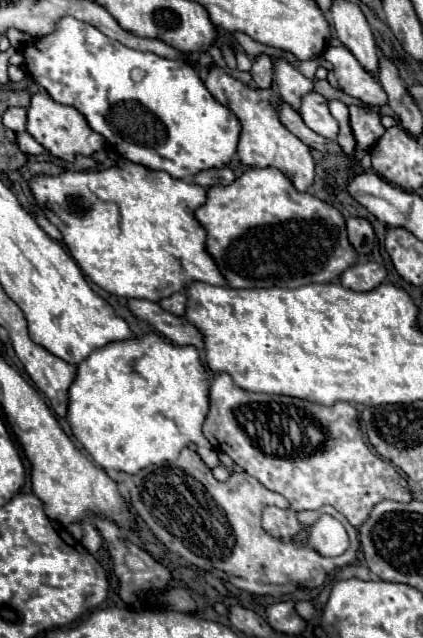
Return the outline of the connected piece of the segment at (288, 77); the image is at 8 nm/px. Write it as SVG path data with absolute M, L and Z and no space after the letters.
M271 56L271 62L275 68L275 84L277 84L279 96L297 110L299 98L313 90L313 82L309 78L305 78L299 70L295 70L285 58Z

